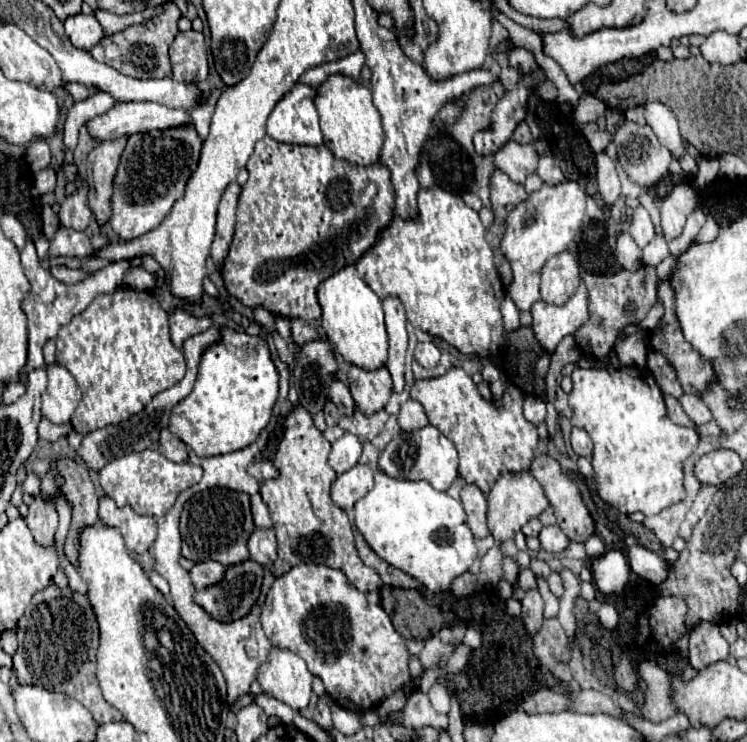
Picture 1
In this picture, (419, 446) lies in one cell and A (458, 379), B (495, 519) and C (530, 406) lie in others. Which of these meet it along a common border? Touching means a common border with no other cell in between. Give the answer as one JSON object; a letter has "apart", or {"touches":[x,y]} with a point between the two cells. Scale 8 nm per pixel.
{"A":{"touches":[445,436]},"B":"apart","C":"apart"}

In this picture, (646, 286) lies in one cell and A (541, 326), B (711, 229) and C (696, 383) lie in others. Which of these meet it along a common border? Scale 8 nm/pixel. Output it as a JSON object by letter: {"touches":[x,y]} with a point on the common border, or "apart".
{"A":{"touches":[587,308]},"B":"apart","C":{"touches":[655,291]}}

